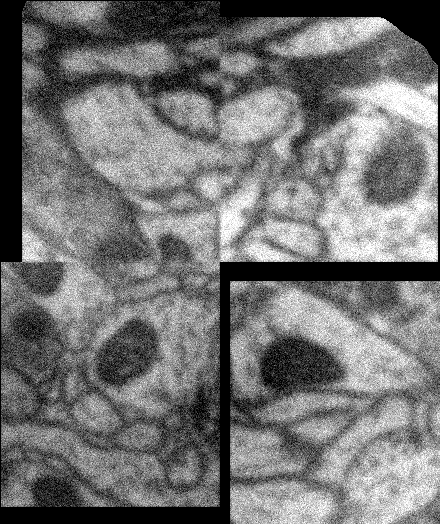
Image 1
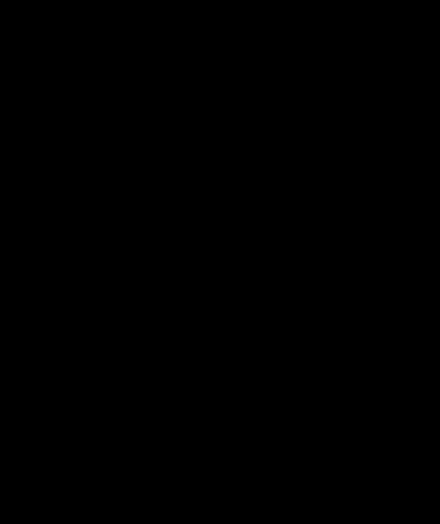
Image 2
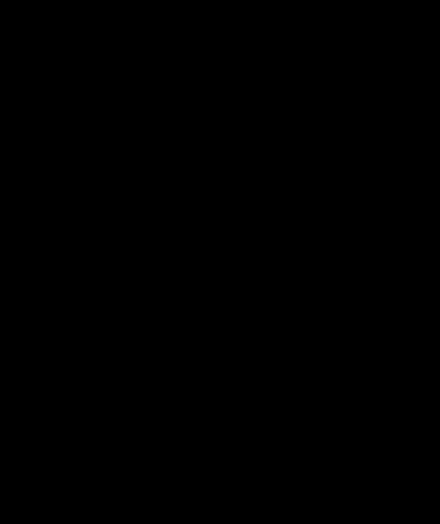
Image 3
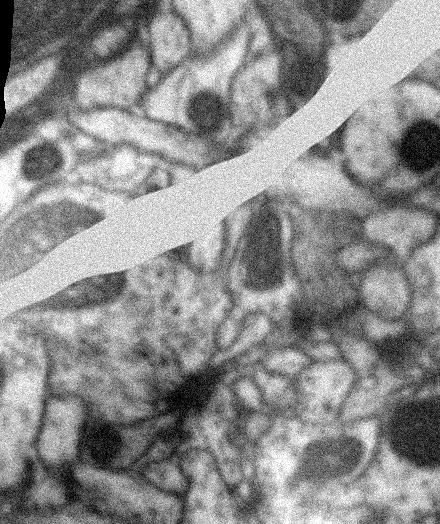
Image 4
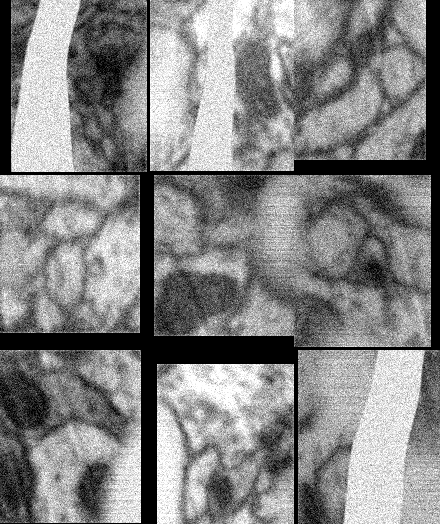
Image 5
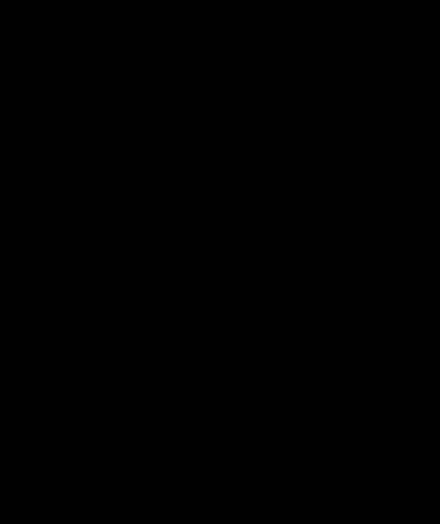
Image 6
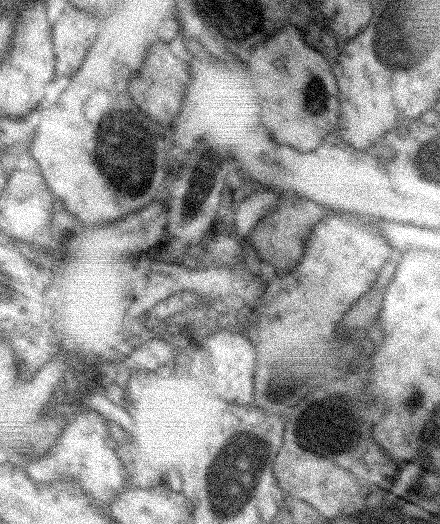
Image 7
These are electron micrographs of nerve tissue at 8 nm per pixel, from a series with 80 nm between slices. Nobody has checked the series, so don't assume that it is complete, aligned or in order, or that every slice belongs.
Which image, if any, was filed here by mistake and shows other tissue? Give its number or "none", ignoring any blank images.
none

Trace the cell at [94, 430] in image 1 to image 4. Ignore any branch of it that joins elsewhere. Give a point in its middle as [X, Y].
[323, 385]

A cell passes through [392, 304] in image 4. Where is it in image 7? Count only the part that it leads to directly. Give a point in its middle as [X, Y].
[280, 238]

